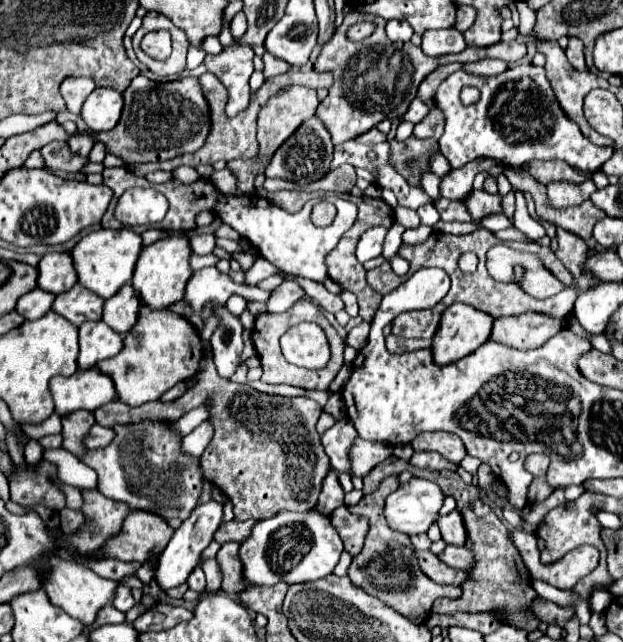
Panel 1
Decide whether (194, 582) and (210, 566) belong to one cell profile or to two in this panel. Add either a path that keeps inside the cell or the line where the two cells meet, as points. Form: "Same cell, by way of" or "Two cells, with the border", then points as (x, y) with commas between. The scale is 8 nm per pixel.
Two cells, with the border (200, 564), (200, 566), (203, 568), (206, 577), (205, 593)

